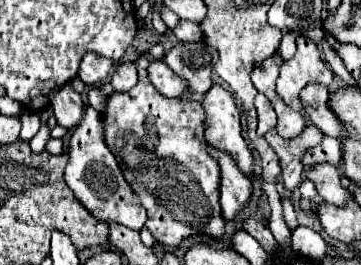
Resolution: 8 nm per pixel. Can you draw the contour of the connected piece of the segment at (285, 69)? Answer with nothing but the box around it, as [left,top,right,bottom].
[276,37,332,113]

